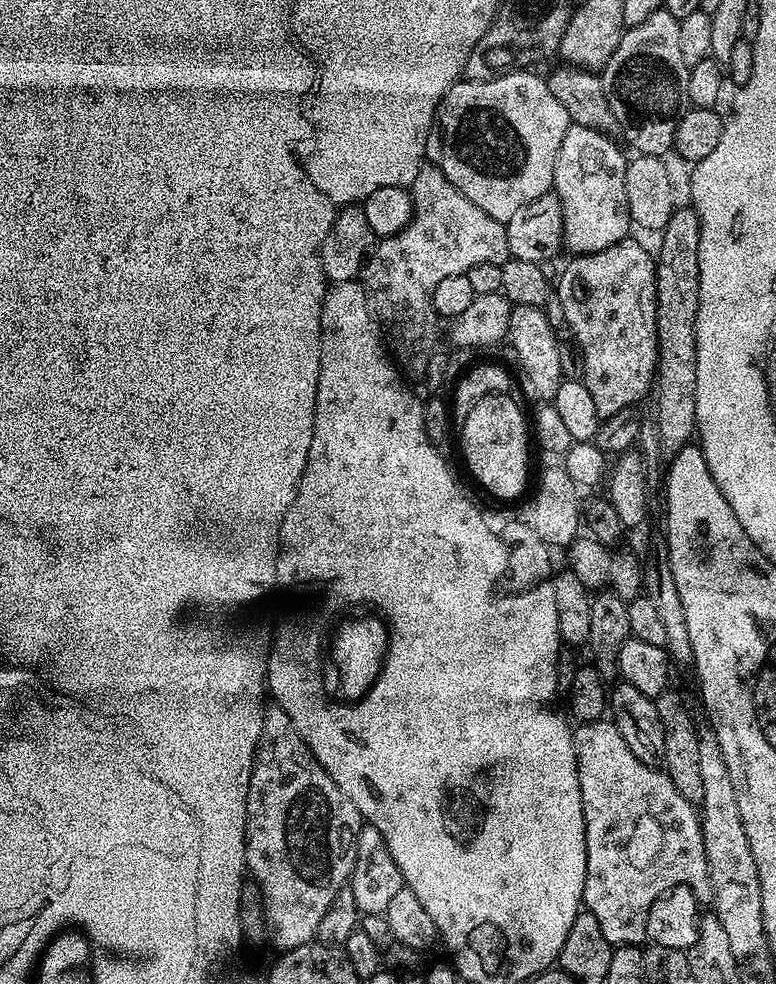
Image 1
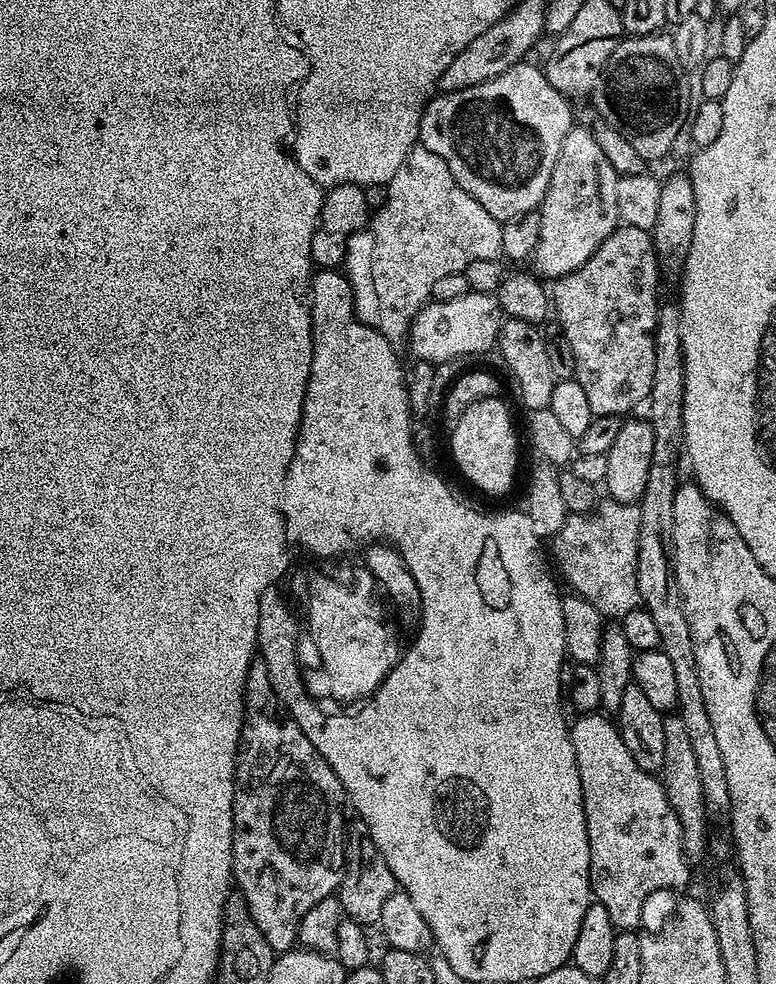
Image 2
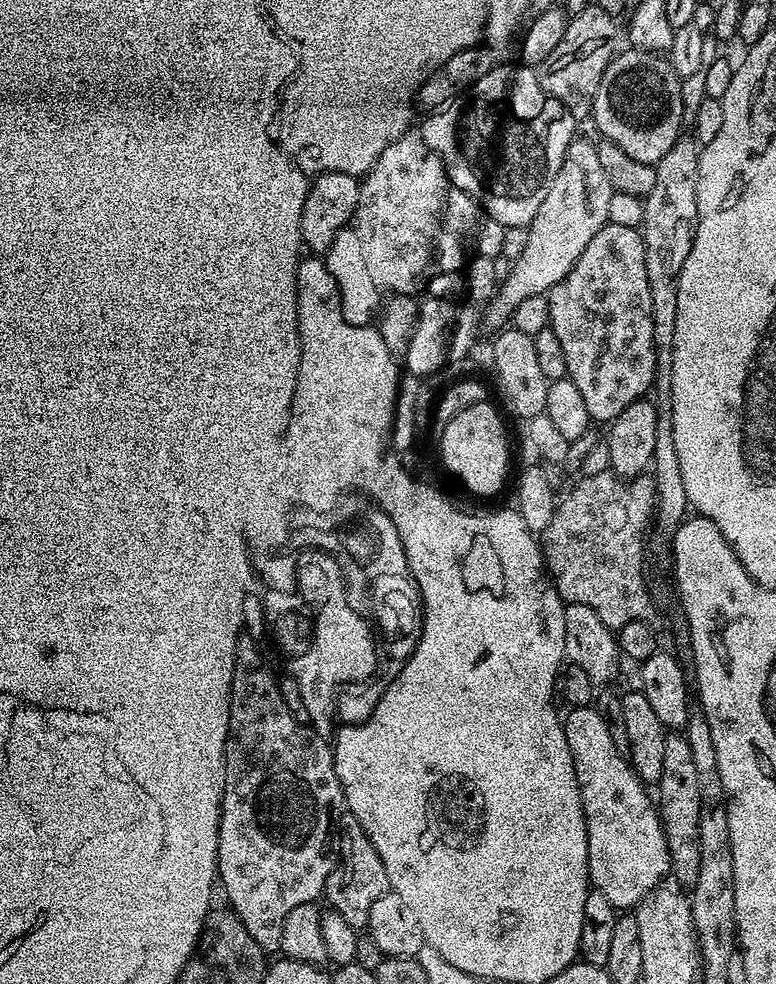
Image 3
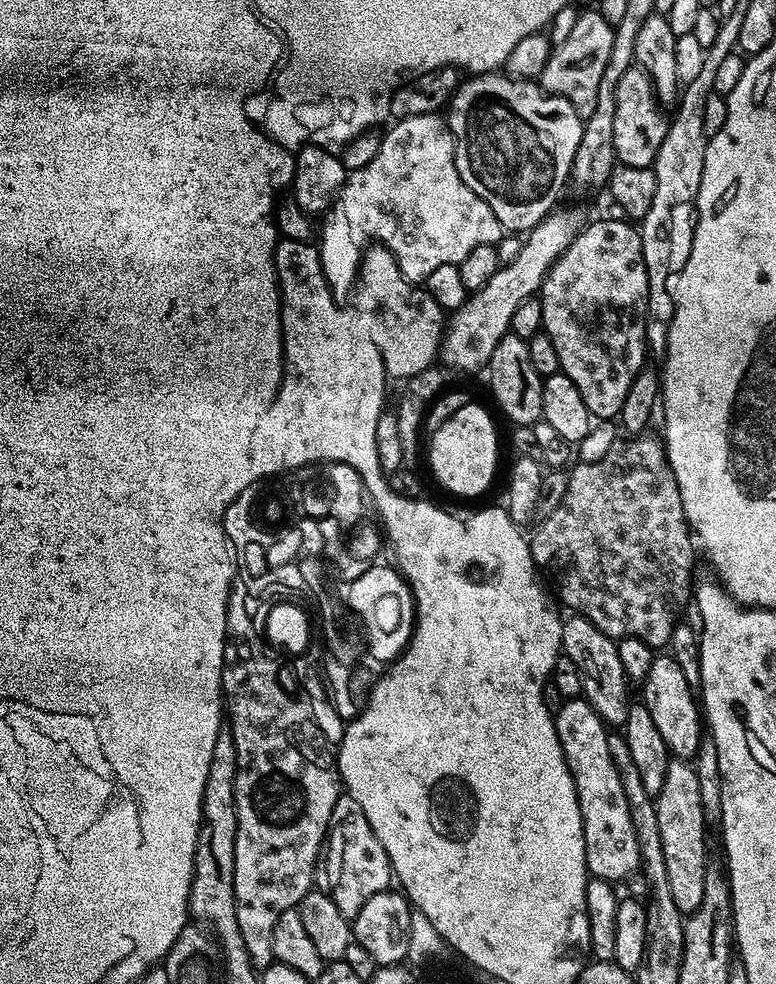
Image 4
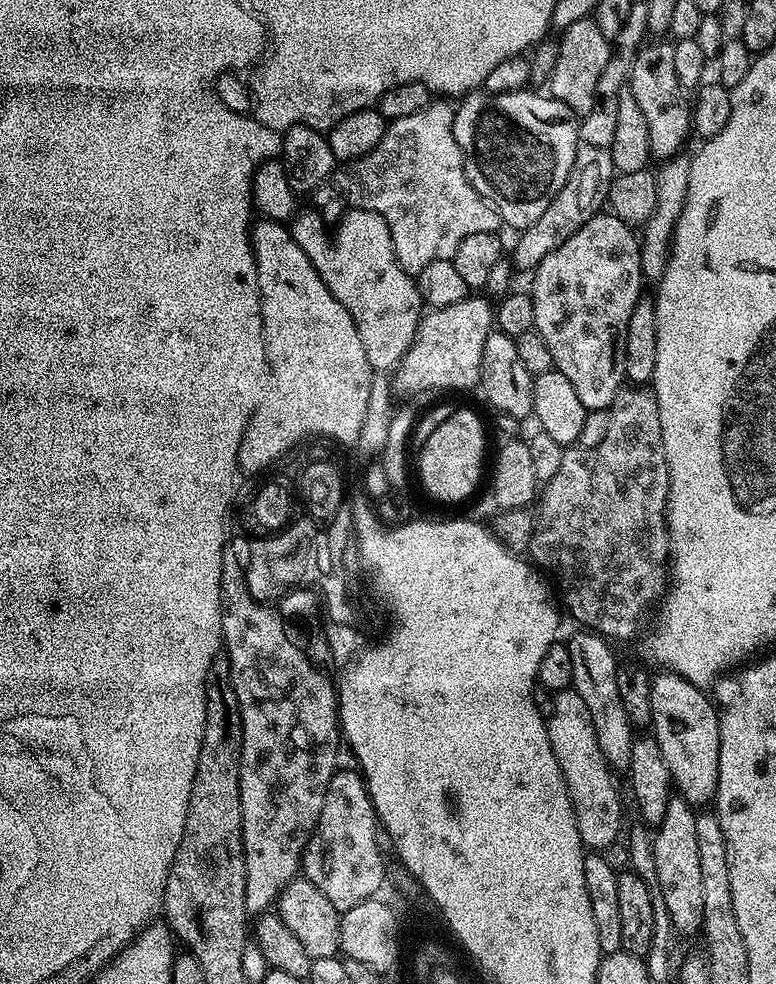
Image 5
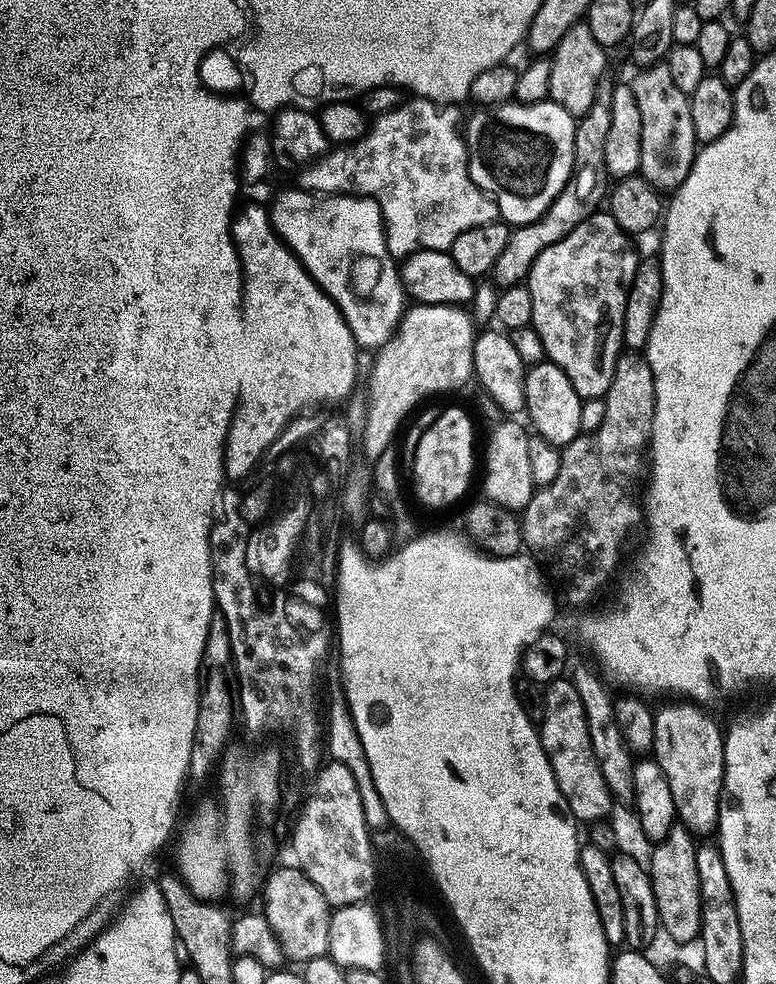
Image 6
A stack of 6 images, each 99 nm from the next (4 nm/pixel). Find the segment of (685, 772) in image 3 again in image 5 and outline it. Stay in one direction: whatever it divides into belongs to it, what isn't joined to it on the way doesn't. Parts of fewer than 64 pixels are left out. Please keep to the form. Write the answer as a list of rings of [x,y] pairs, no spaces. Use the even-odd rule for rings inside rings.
[[[683,798],[668,801],[662,822],[655,825],[652,837],[657,884],[661,887],[662,899],[670,914],[675,931],[681,937],[697,935],[703,926],[703,894],[701,863],[698,862],[697,833],[693,805]]]

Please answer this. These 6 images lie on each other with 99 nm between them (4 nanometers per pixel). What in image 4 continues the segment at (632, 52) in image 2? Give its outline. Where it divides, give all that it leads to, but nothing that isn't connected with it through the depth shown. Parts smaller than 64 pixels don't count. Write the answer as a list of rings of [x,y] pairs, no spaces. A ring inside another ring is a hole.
[[[633,66],[618,78],[618,86],[614,90],[614,150],[616,151],[617,161],[626,166],[642,166],[651,168],[655,162],[659,147],[669,128],[669,117],[664,117],[665,109],[656,98],[656,88],[652,84],[652,79],[647,72],[639,66]]]

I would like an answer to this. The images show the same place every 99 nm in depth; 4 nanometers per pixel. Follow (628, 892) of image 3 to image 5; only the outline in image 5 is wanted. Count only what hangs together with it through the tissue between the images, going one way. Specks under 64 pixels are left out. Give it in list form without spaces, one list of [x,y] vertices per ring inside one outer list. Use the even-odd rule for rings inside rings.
[[[565,690],[563,692],[555,693],[551,697],[552,699],[552,713],[549,711],[546,716],[546,723],[548,726],[548,737],[550,738],[550,746],[554,750],[554,758],[558,758],[558,766],[562,770],[564,775],[564,781],[568,787],[568,797],[572,800],[572,809],[576,811],[576,825],[578,826],[578,834],[580,835],[580,841],[584,843],[585,849],[588,850],[608,850],[612,843],[616,839],[621,839],[622,830],[620,834],[620,792],[616,789],[616,784],[612,781],[612,776],[614,777],[613,769],[608,767],[606,758],[602,754],[602,750],[598,744],[598,734],[594,732],[594,722],[590,720],[590,710],[586,710],[586,702],[582,702],[582,698],[578,698],[578,694],[574,690]]]

